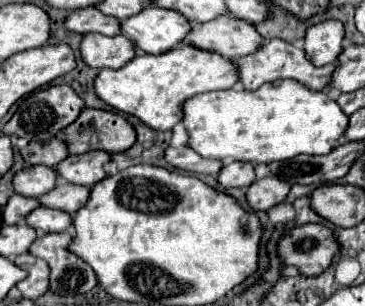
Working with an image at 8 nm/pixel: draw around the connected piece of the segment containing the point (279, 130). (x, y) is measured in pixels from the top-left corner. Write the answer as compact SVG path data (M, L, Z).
M275 80L269 82L253 92L249 90L217 90L207 94L197 94L181 104L183 118L181 124L185 126L189 140L187 146L193 148L203 158L215 160L241 160L251 164L269 164L275 160L289 160L297 154L325 154L333 150L343 132L349 118L337 108L337 102L331 100L325 92L311 92L309 88L301 88L295 80Z

